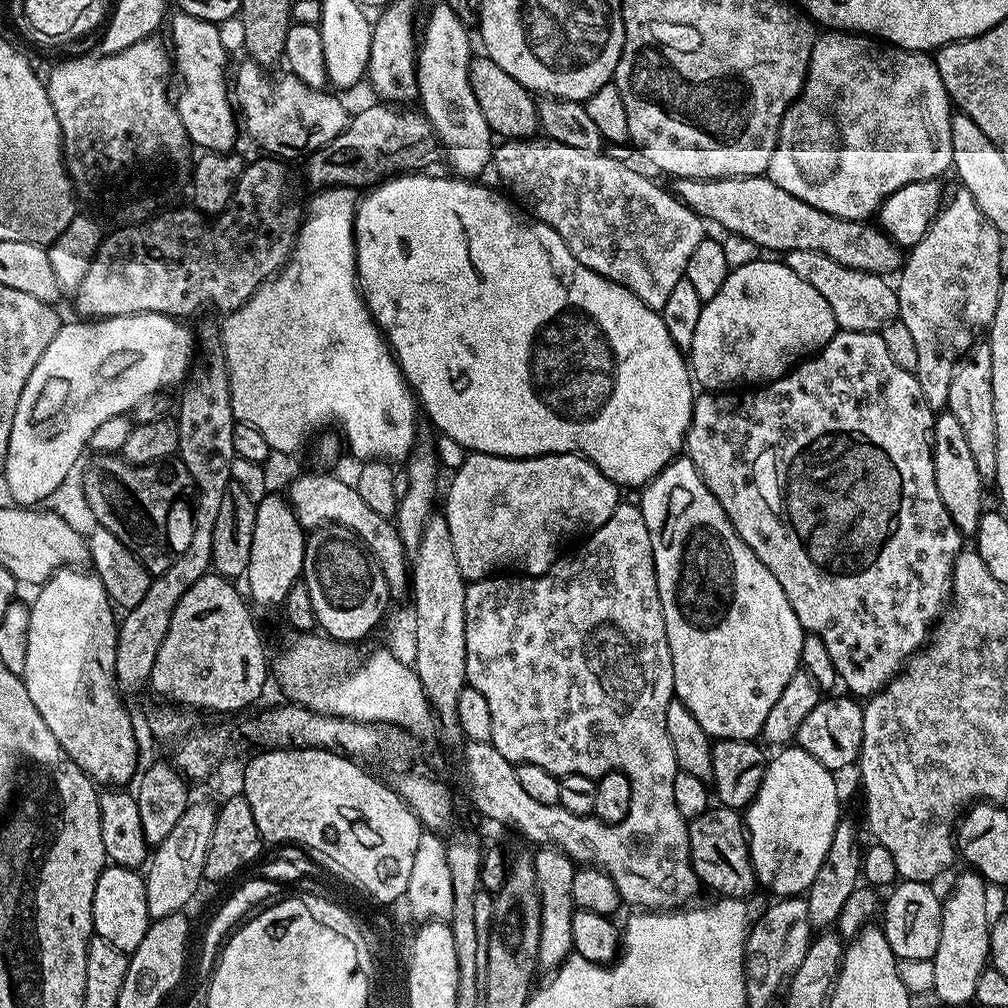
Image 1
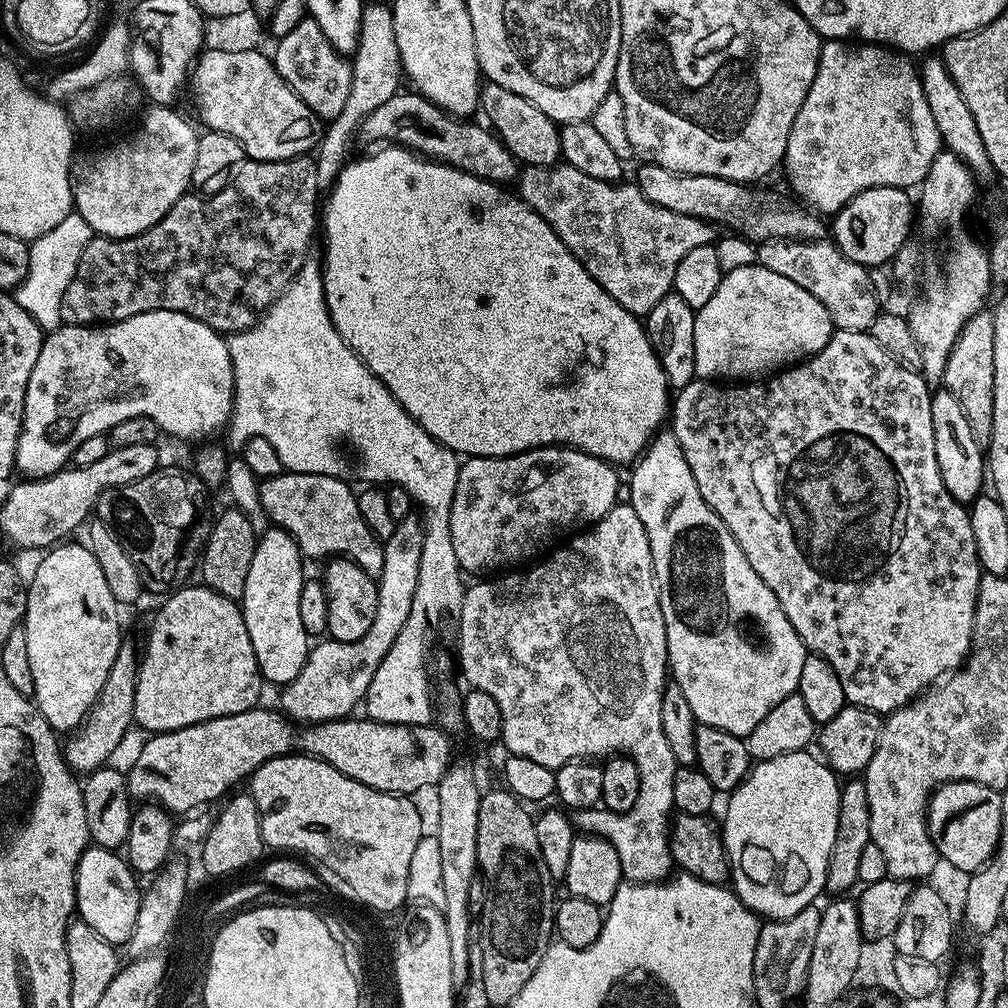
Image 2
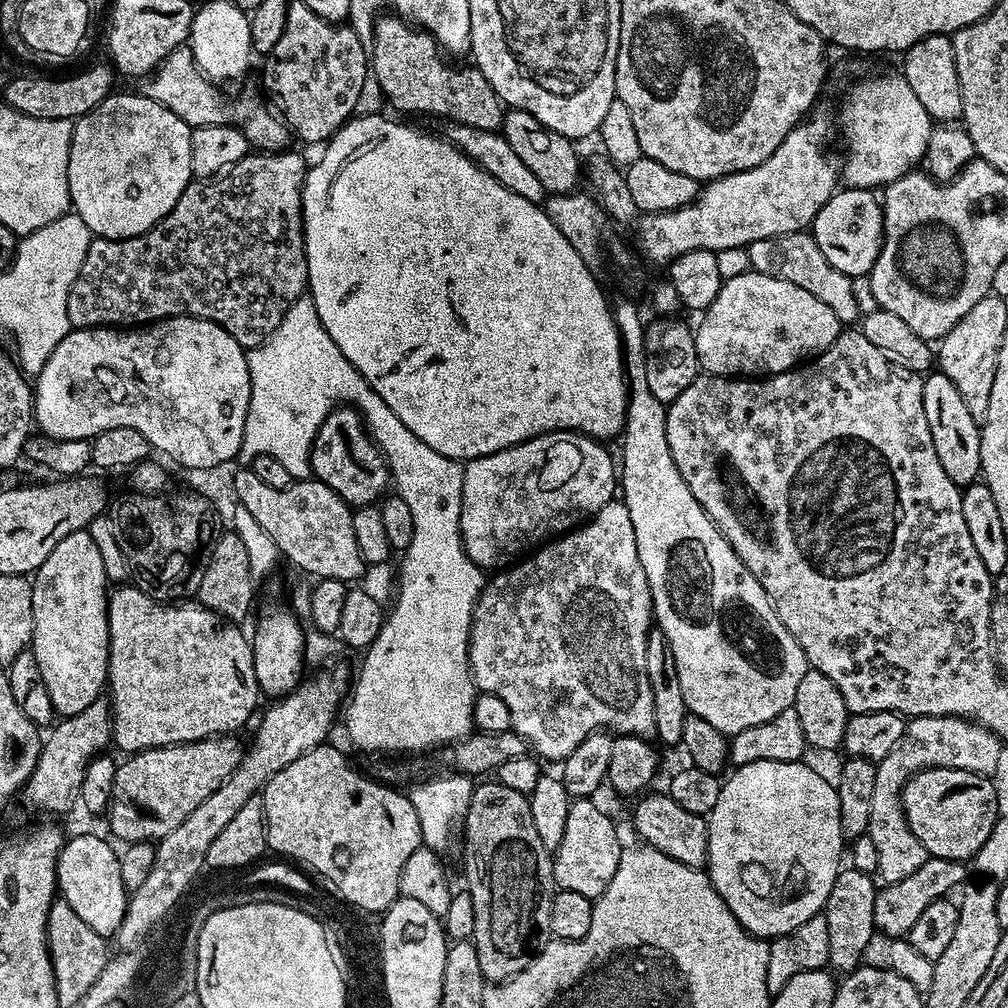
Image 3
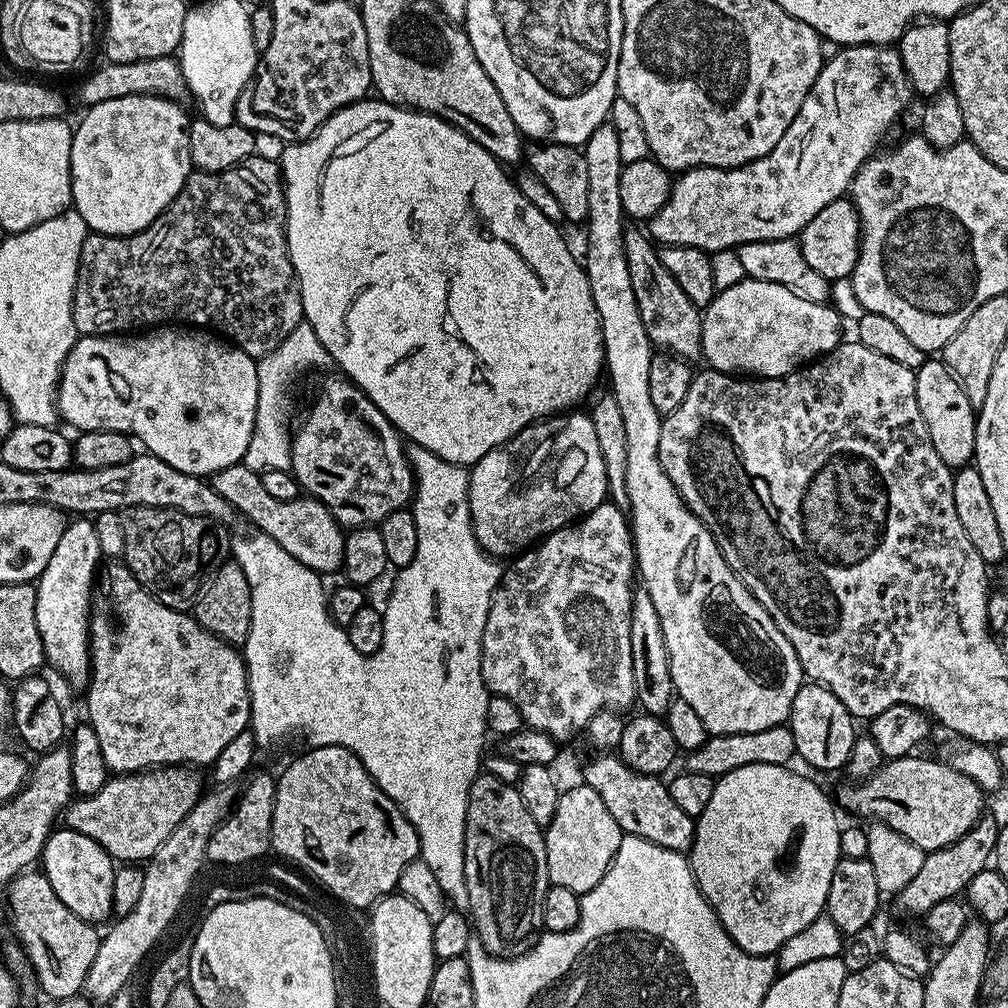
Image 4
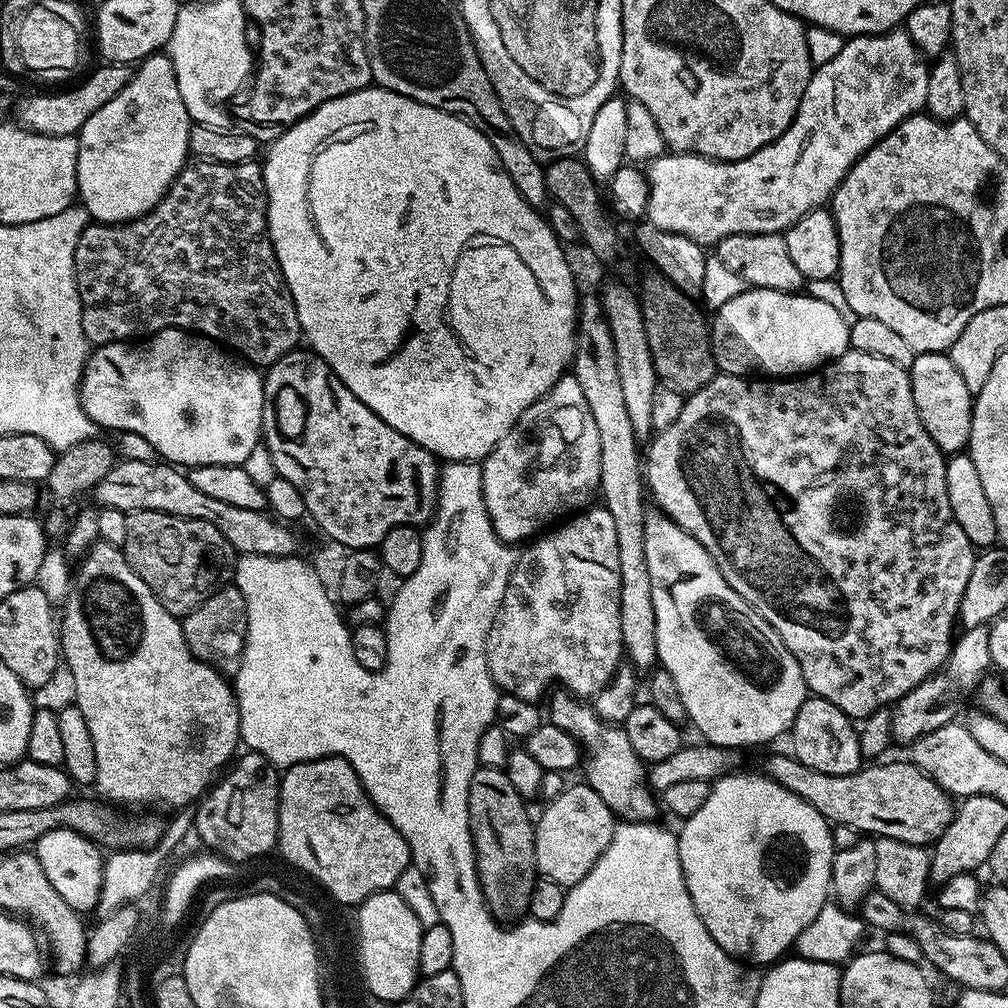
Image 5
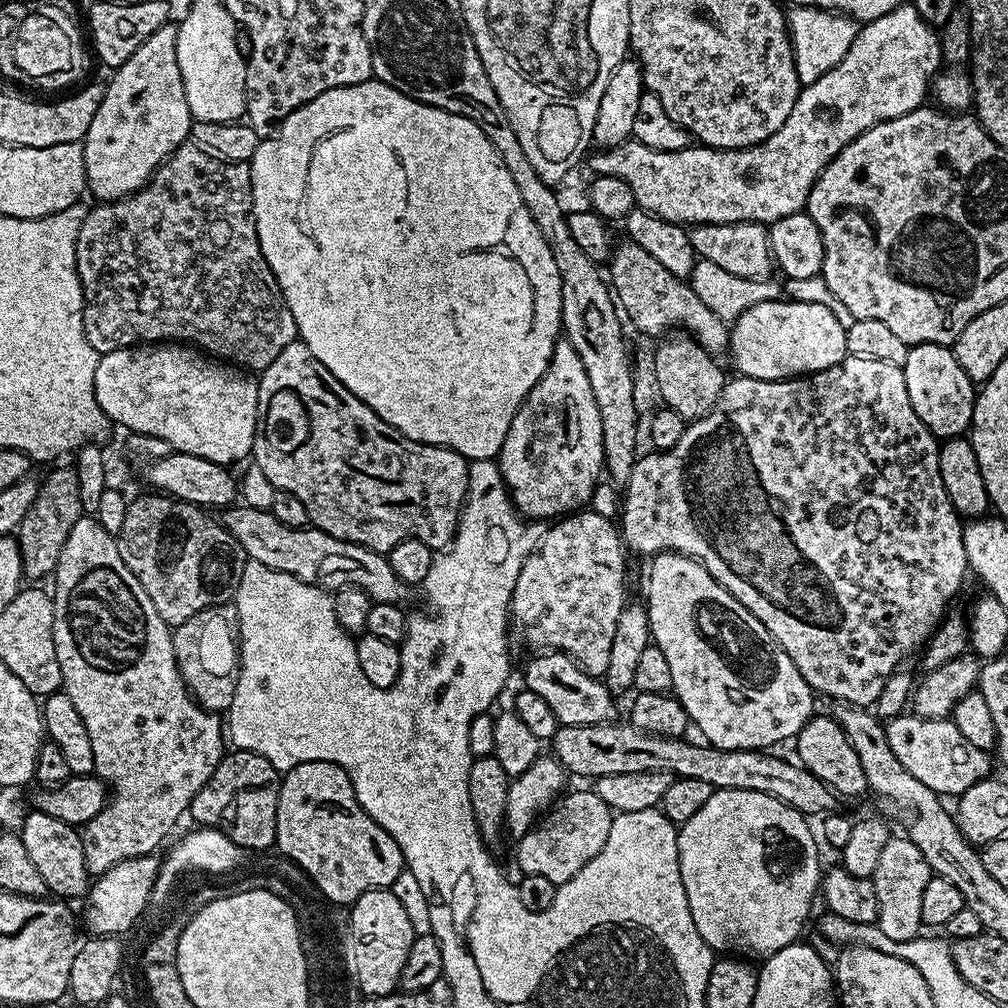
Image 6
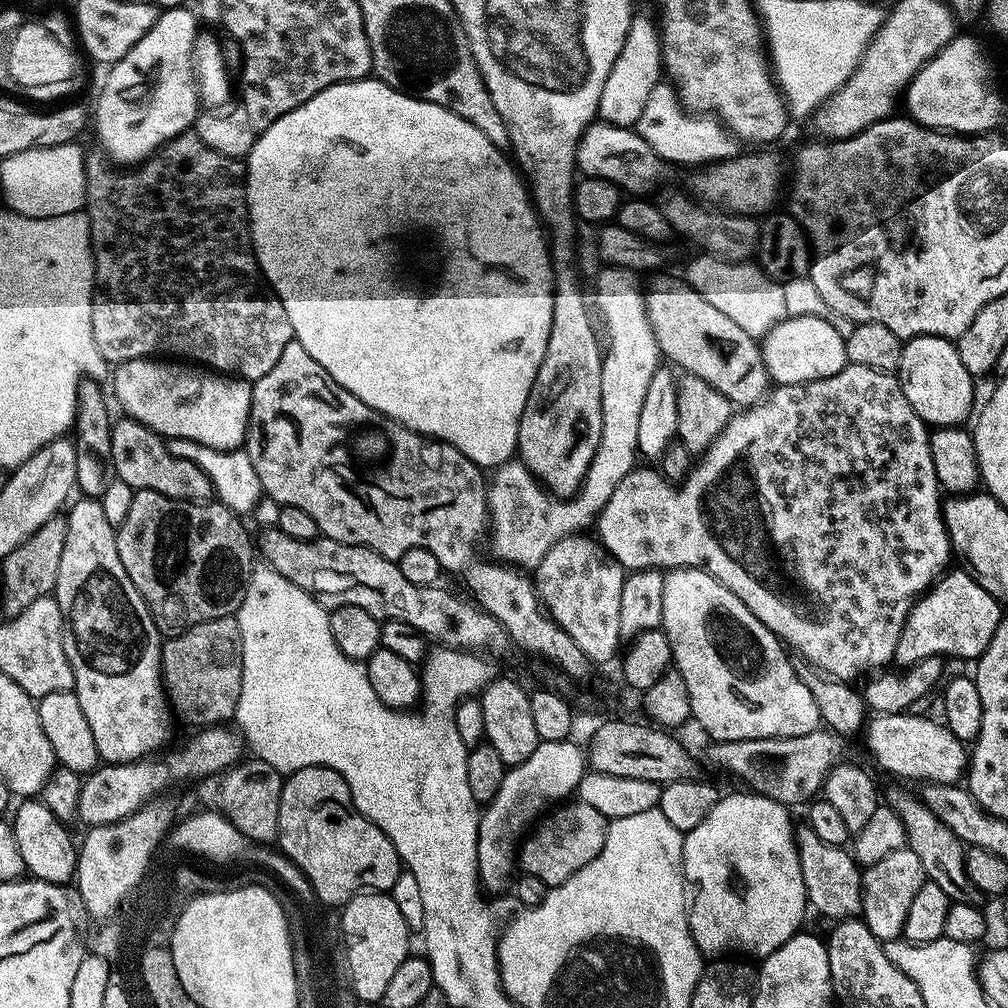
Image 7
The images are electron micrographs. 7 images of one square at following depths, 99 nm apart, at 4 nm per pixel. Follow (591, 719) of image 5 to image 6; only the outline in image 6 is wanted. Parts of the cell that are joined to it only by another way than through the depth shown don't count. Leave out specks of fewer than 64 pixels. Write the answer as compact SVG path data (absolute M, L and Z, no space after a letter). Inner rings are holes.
M544 650L533 656L536 657L524 668L523 687L545 699L561 725L611 724L617 719L613 689L601 677L591 676L565 652Z

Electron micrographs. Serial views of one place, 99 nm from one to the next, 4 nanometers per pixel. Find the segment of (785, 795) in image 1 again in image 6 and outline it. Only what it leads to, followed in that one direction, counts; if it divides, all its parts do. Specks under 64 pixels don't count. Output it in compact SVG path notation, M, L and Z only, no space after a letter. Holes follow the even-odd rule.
M717 788L710 794L706 806L690 818L690 822L679 825L676 841L678 842L678 866L682 874L682 886L686 890L686 902L690 906L690 914L694 918L694 926L698 926L698 934L708 943L716 954L743 954L745 957L760 956L767 958L778 954L778 950L793 947L812 912L812 899L817 899L822 888L822 867L820 868L820 848L817 833L811 828L809 817L792 808L786 802L774 798L770 794L762 794L758 790L726 790Z

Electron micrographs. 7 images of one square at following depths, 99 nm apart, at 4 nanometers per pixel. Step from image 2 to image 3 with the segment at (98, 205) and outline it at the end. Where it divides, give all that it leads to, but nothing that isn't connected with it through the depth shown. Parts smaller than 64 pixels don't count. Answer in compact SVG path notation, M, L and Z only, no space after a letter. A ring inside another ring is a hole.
M124 92L107 96L98 107L72 125L70 158L68 159L68 189L71 207L86 222L93 237L105 240L125 240L150 230L175 206L182 190L194 177L190 170L190 138L192 129L178 114L166 110L156 100Z

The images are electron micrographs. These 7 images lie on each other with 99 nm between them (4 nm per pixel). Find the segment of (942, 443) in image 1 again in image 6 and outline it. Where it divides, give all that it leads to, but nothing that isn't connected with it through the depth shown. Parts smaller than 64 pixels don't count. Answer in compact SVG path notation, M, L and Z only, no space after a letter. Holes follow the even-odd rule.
M943 344L911 345L902 367L910 406L914 406L914 414L922 418L932 435L937 438L963 437L972 426L977 389L966 370L958 366L958 358L951 347Z

